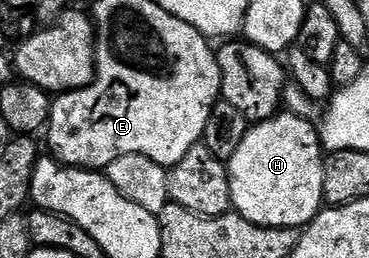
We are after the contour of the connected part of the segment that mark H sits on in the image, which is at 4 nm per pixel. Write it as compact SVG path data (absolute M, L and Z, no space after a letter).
M282 111L266 121L251 124L244 135L244 143L228 163L233 212L253 225L269 229L297 229L310 224L324 208L324 150L319 130L294 111Z

